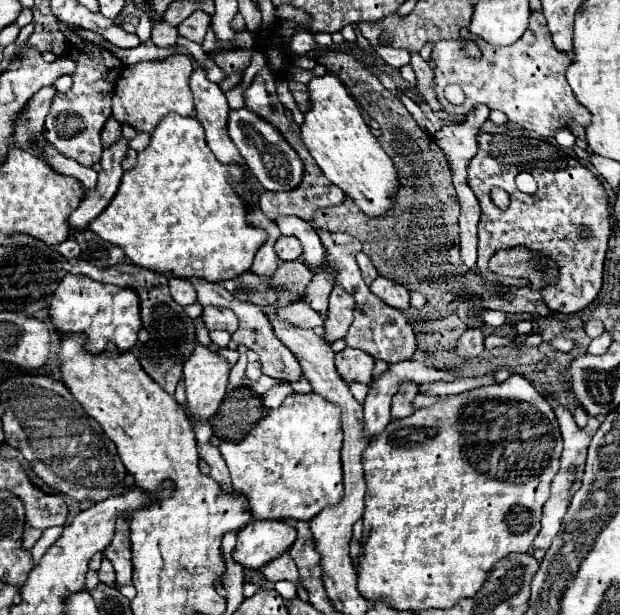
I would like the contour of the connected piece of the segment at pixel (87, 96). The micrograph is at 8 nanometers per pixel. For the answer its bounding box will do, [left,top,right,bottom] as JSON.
[44,35,124,167]

